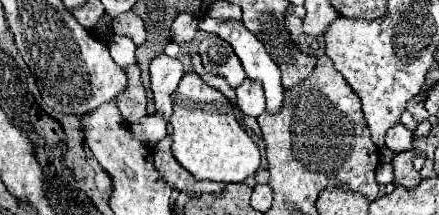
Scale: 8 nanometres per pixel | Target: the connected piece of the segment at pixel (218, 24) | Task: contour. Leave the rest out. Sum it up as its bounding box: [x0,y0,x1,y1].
[199,18,283,114]

